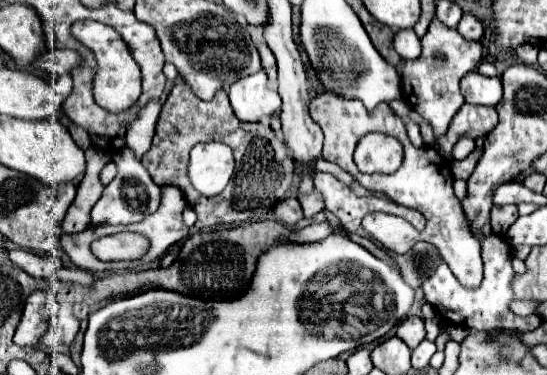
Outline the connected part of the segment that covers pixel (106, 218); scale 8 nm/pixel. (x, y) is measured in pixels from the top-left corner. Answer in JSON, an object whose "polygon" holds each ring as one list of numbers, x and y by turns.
{"polygon":[[124,147,114,157,114,161,118,165,118,175,104,187,102,197,92,207,92,221,90,221,92,227,132,225,132,223,142,221,146,215,152,215,160,205,160,187,156,187,150,173,144,169,144,165,134,157,134,153,128,147]]}

